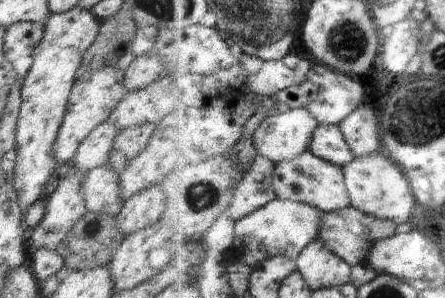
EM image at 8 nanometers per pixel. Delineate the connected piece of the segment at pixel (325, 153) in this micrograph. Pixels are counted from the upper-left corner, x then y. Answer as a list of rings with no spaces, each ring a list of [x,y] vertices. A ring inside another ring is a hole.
[[[321,125],[316,131],[311,151],[325,161],[342,167],[352,164],[357,156],[342,133],[341,125]]]

